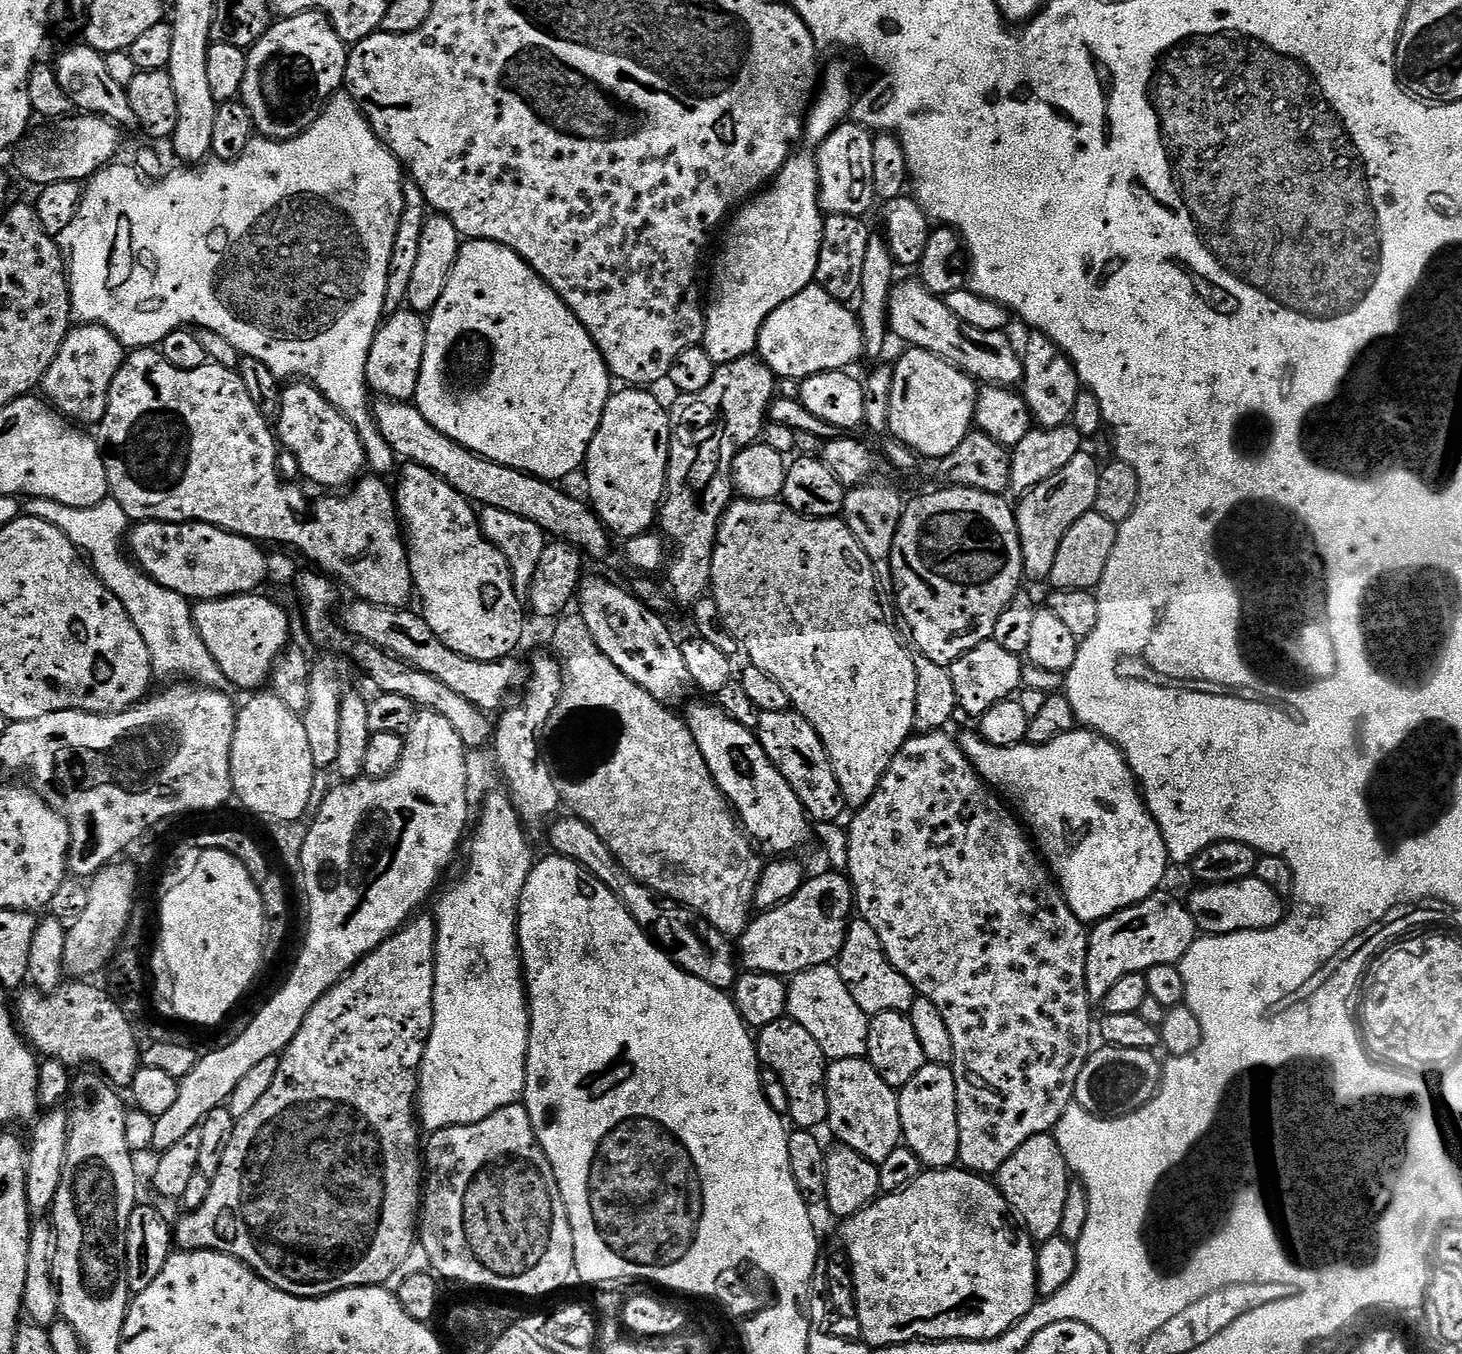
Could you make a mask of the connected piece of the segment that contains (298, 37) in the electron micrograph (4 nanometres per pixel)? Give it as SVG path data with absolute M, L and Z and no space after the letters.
M299 12L296 16L280 18L268 33L247 49L246 78L240 96L252 119L252 127L269 140L293 140L301 136L324 112L324 105L345 87L344 75L348 65L349 49L323 12Z

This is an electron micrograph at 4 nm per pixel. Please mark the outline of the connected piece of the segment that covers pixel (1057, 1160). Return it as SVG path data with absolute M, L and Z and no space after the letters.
M1055 1135L1035 1136L1030 1142L1022 1142L1022 1146L1018 1146L1018 1150L1014 1150L1014 1154L1010 1154L994 1173L994 1183L1008 1199L1013 1213L1024 1219L1023 1227L1033 1241L1043 1242L1060 1235L1070 1169Z

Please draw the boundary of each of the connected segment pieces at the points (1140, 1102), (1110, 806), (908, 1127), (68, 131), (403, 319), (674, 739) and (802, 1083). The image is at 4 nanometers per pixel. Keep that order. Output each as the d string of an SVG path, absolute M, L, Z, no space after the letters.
M1100 1046L1088 1057L1082 1074L1078 1074L1075 1103L1095 1116L1115 1118L1128 1116L1144 1108L1160 1089L1160 1079L1164 1076L1164 1064L1156 1052L1146 1050L1122 1050Z
M972 730L972 732L964 732L958 736L958 743L960 749L966 754L966 758L970 758L970 762L976 767L976 773L988 783L989 788L999 793L1015 809L1019 819L1030 829L1031 835L1038 845L1038 851L1046 861L1056 883L1060 885L1060 891L1063 892L1070 910L1086 926L1095 925L1097 922L1105 920L1107 916L1113 916L1114 913L1120 912L1123 908L1134 906L1155 892L1161 891L1163 884L1160 883L1163 882L1168 868L1170 869L1168 847L1162 838L1162 830L1158 826L1158 822L1152 817L1152 812L1148 809L1148 804L1144 800L1144 794L1136 782L1136 777L1132 774L1128 759L1124 757L1124 753L1114 742L1107 740L1105 736L1101 736L1095 730L1077 730L1070 734L1062 734L1062 738L1056 738L1054 742L1046 744L1025 742L1014 746L994 746L990 742L986 742L979 731Z
M925 1062L922 1070L918 1070L918 1074L914 1074L914 1078L910 1078L910 1082L906 1082L904 1088L899 1089L898 1095L898 1114L900 1115L900 1134L903 1143L910 1150L914 1150L914 1154L918 1154L918 1158L924 1163L925 1169L939 1170L942 1168L953 1167L960 1158L960 1131L958 1130L958 1102L956 1101L956 1073L949 1065L946 1064L930 1064Z
M76 114L59 121L55 128L52 140L33 135L25 139L19 149L20 172L35 186L67 180L87 182L119 157L116 155L120 152L121 129L101 116Z
M401 310L381 323L366 358L366 378L369 389L385 400L415 401L422 358L426 354L428 325L421 313Z
M579 614L565 615L557 624L560 625L557 626L556 633L552 636L552 644L556 647L555 655L563 658L564 692L558 698L548 723L544 725L542 756L547 768L552 771L554 786L558 786L561 801L566 808L568 804L567 811L571 815L579 816L581 820L586 821L598 834L598 838L602 838L602 842L606 842L606 846L610 846L614 858L618 858L620 865L638 883L649 888L657 897L667 898L669 901L692 909L699 919L709 920L725 936L738 938L748 928L748 921L754 915L756 883L760 875L764 873L765 861L760 860L761 853L758 851L757 845L740 827L740 822L737 820L735 812L732 811L728 799L724 797L722 790L716 784L716 779L710 774L710 770L706 766L706 758L702 758L702 750L698 750L698 742L694 742L694 734L690 734L687 723L681 717L679 720L668 709L671 707L667 703L655 700L649 692L642 690L642 686L630 682L630 678L626 678L626 674L622 674L622 670L618 670L618 666L614 666L614 662L610 662L610 658L606 658L606 654L602 654L602 650L598 650L590 630L586 630L586 622Z
M791 1018L775 1020L770 1026L759 1029L755 1033L756 1054L761 1065L767 1071L778 1074L782 1086L786 1086L788 1095L787 1119L792 1120L797 1129L816 1130L828 1119L828 1095L826 1094L826 1078L829 1061L822 1054L822 1046L814 1042L814 1037L798 1026Z

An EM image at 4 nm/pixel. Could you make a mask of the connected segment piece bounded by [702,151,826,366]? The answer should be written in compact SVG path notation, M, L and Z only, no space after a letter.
M802 152L789 158L775 180L747 201L727 225L729 228L724 236L724 253L716 260L716 273L712 276L712 296L710 292L710 299L706 304L706 334L702 345L706 354L710 354L710 358L718 366L753 355L760 343L760 328L766 318L770 318L770 314L774 314L774 310L778 310L782 302L794 298L794 294L809 287L816 279L826 216L820 206L820 170L816 164L817 157L813 153Z

